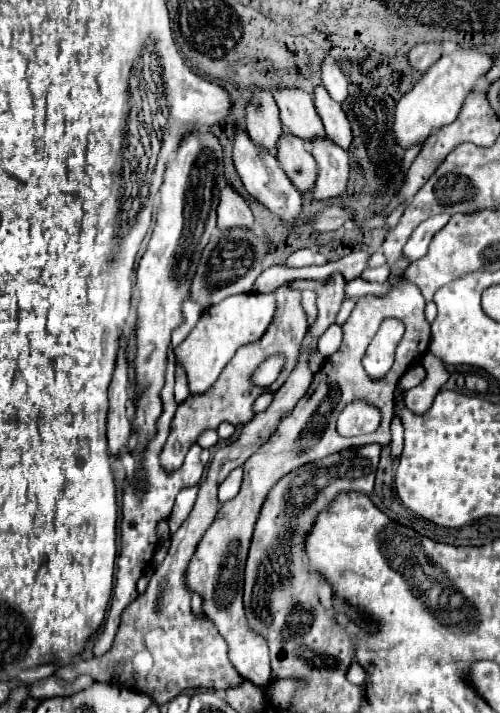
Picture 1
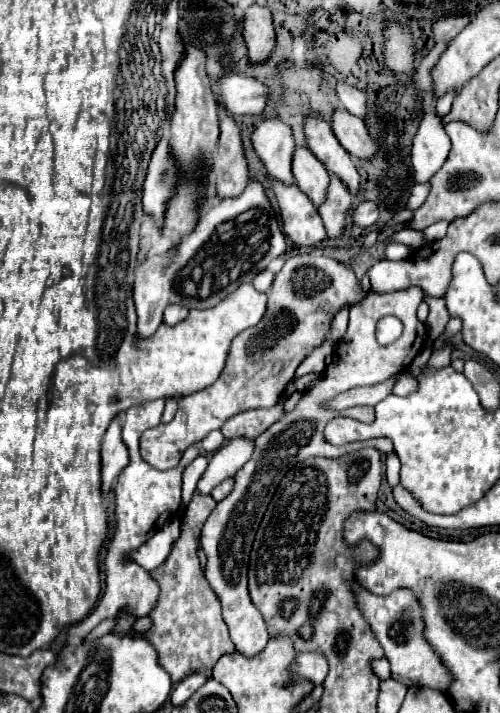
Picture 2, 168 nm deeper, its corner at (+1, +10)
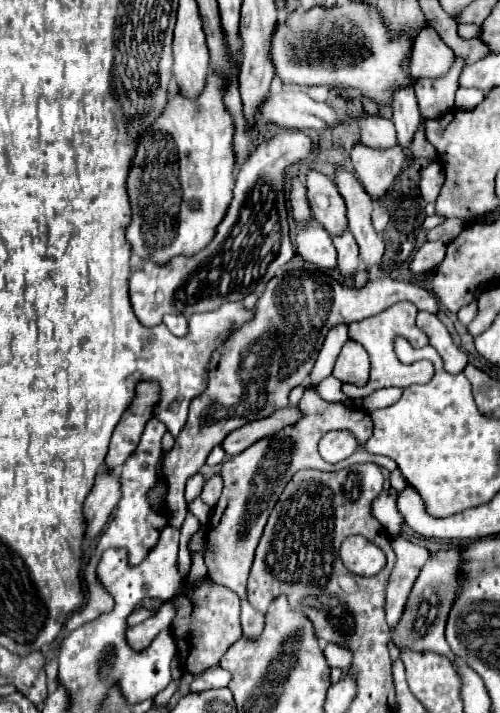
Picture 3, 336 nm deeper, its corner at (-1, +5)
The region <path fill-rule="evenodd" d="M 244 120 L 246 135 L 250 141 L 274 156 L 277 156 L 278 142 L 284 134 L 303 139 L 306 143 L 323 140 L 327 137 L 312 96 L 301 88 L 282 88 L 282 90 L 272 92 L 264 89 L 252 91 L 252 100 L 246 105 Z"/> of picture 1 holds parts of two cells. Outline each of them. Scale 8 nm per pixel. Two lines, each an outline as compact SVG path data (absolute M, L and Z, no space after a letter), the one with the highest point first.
M282 88L273 90L272 94L280 111L284 134L303 139L306 143L327 137L309 93L301 88Z
M264 89L252 91L252 100L246 105L244 120L250 141L277 156L278 142L284 136L284 128L272 92Z

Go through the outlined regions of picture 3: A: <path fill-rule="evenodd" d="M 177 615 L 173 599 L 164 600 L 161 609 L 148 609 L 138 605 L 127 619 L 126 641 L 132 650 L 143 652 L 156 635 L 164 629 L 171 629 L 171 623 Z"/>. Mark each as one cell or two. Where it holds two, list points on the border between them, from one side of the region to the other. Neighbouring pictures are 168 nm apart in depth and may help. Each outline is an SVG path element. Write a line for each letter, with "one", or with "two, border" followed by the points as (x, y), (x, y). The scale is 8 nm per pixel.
A: two, border (157, 609), (153, 615), (144, 621), (127, 627)

